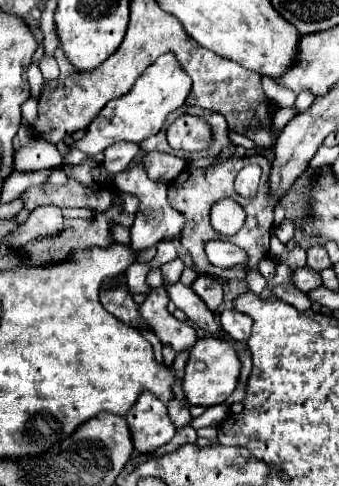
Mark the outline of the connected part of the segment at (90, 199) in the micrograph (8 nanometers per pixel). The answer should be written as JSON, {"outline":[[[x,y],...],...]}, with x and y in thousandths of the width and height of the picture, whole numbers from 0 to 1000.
{"outline":[[[204,368],[192,381],[109,381],[86,385],[62,401],[74,426],[91,434],[115,422],[168,422],[168,426],[263,426],[286,434],[310,434],[327,422],[333,389],[298,389],[292,397],[274,397],[233,381],[227,372]]]}

